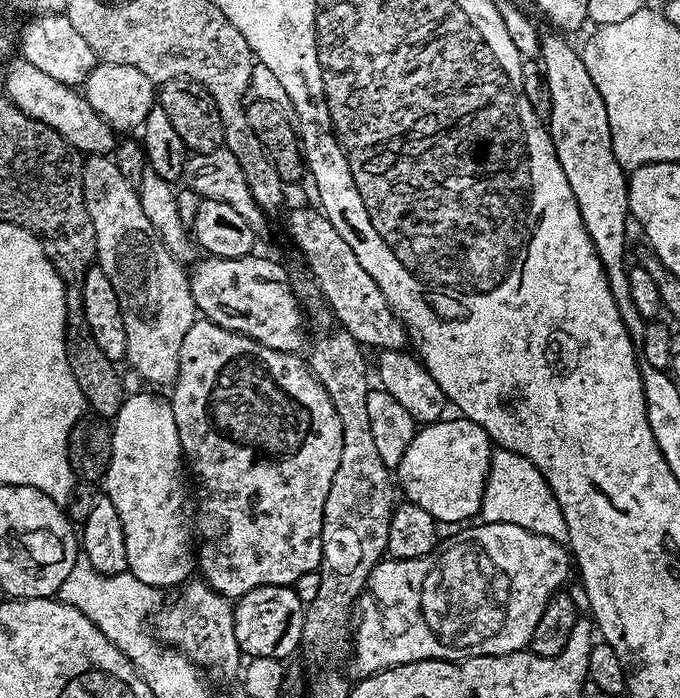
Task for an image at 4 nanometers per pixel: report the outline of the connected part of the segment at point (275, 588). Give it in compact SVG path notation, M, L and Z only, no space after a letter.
M267 584L266 586L258 586L254 590L250 590L245 596L239 597L234 604L234 638L238 638L238 646L240 647L241 653L248 658L257 656L258 658L274 658L275 660L287 661L289 659L288 655L290 655L292 651L297 651L297 649L300 648L305 607L306 605L298 598L295 587L287 584Z

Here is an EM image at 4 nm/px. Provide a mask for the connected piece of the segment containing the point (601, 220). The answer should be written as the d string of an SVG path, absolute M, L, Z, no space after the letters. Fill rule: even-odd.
M543 29L540 35L539 59L550 87L551 114L548 117L549 136L555 146L555 154L566 174L583 225L594 242L599 261L602 262L607 284L618 306L619 318L626 326L633 346L642 344L645 321L634 304L630 293L628 262L626 262L626 228L630 224L627 173L613 154L613 140L609 119L602 96L586 70L579 51L561 33Z

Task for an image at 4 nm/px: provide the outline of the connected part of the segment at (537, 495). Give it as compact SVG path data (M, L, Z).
M496 448L492 453L478 516L485 524L513 524L559 544L568 542L562 506L558 506L558 498L554 498L546 478L526 458L505 448Z

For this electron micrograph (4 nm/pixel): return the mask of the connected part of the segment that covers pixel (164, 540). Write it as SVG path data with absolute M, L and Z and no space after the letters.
M140 392L125 399L114 418L112 457L102 484L108 487L105 488L106 494L110 502L114 502L114 510L118 510L118 518L122 518L131 579L146 582L158 590L183 585L194 572L194 496L186 475L186 461L180 450L174 410L165 397L163 400L152 392Z

